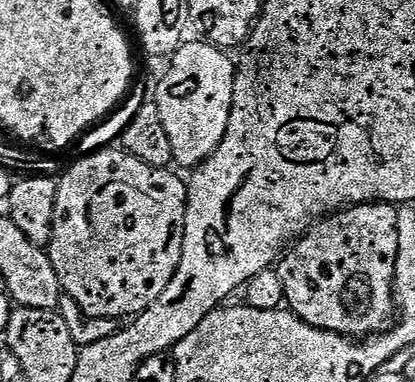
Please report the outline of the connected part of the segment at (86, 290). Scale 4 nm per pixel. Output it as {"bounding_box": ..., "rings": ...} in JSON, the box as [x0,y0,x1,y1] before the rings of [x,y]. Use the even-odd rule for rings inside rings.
{"bounding_box":[46,147,188,319],"rings":[[[113,147],[113,149],[104,149],[101,153],[92,153],[89,157],[84,157],[81,161],[76,161],[72,166],[69,167],[68,170],[63,173],[59,178],[57,187],[56,187],[56,202],[54,203],[54,227],[52,228],[52,242],[46,247],[46,252],[48,254],[48,258],[50,259],[50,263],[54,263],[54,271],[58,275],[58,279],[60,280],[60,288],[63,290],[65,294],[68,293],[72,296],[72,301],[77,305],[78,308],[81,309],[82,312],[85,313],[88,317],[128,317],[124,319],[132,319],[135,318],[136,314],[141,313],[146,307],[150,307],[150,303],[154,303],[154,299],[158,299],[158,295],[162,295],[162,291],[166,291],[166,287],[170,283],[170,279],[174,279],[174,271],[178,271],[178,263],[182,259],[182,243],[184,242],[184,220],[186,219],[186,207],[188,206],[188,187],[185,181],[185,178],[180,178],[179,172],[172,173],[173,170],[171,168],[167,169],[155,169],[154,167],[150,167],[146,163],[142,163],[139,161],[137,157],[132,157],[128,153],[125,153],[123,149],[119,147]]]}

